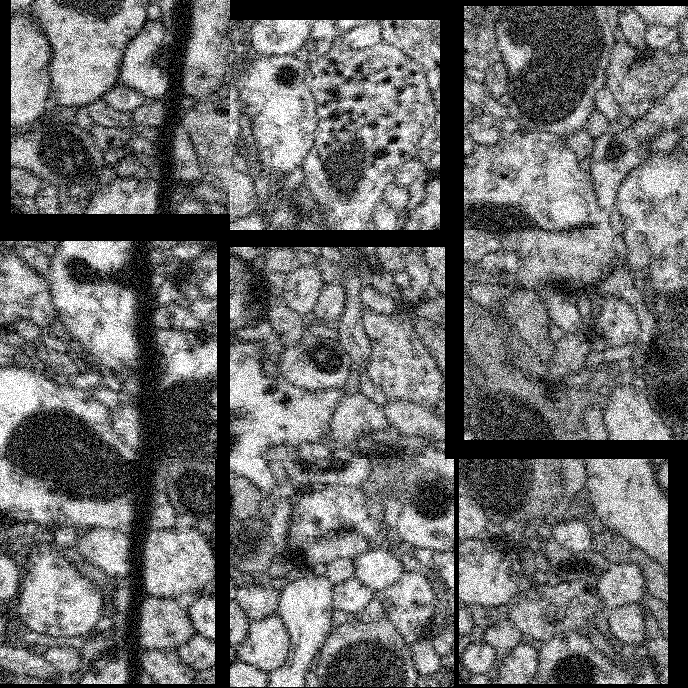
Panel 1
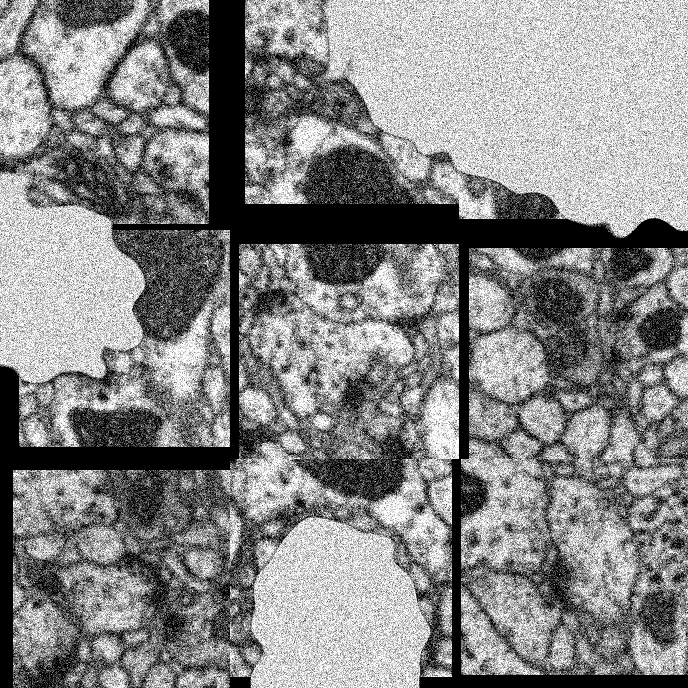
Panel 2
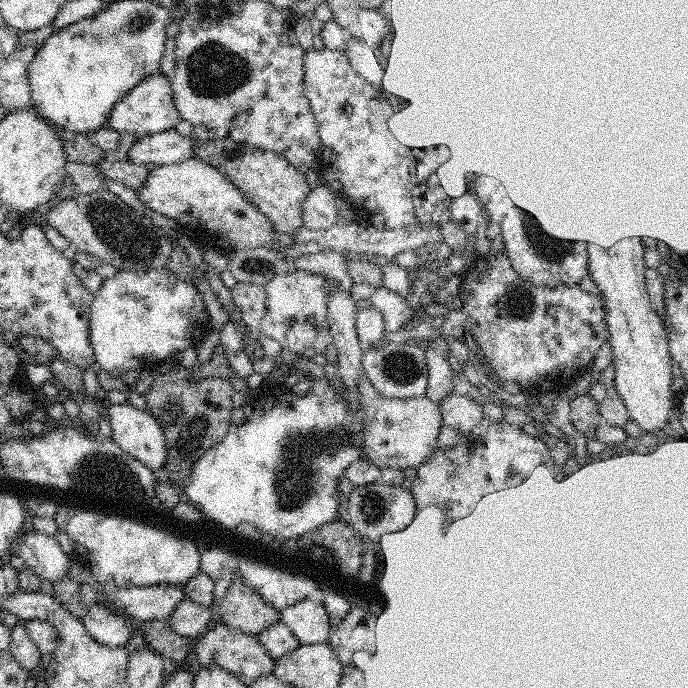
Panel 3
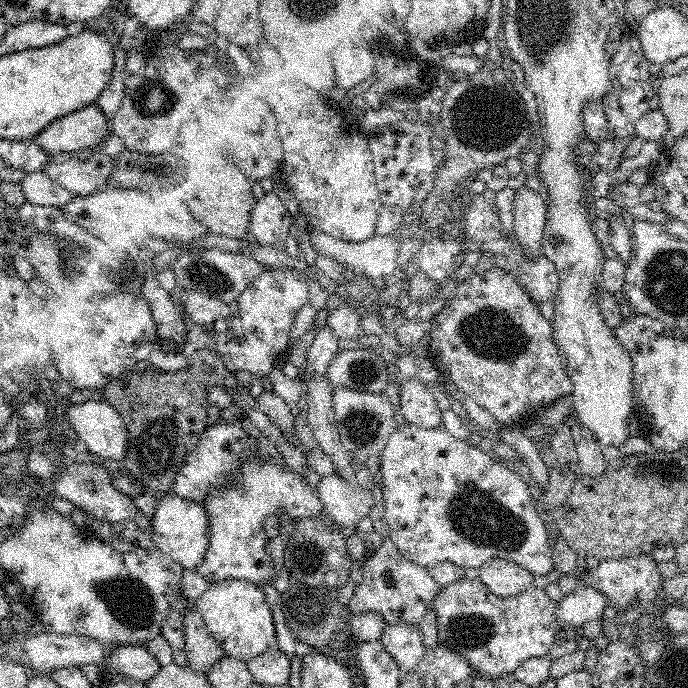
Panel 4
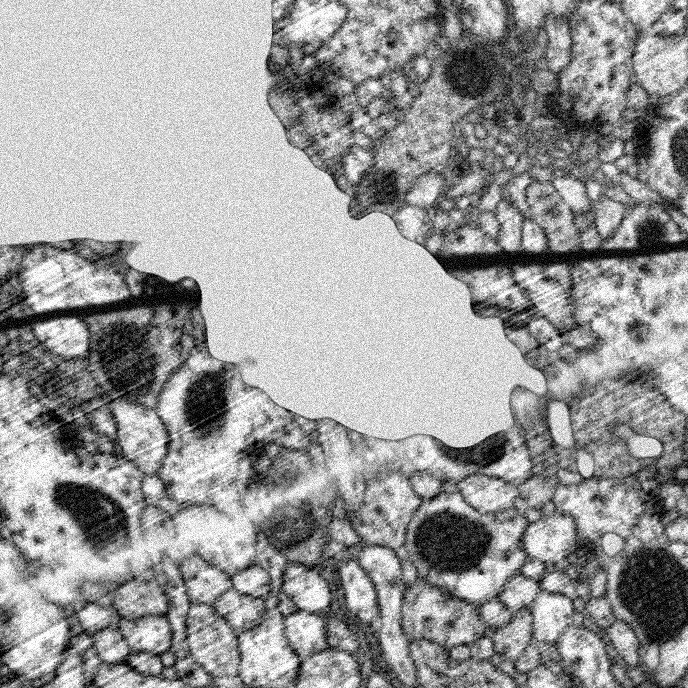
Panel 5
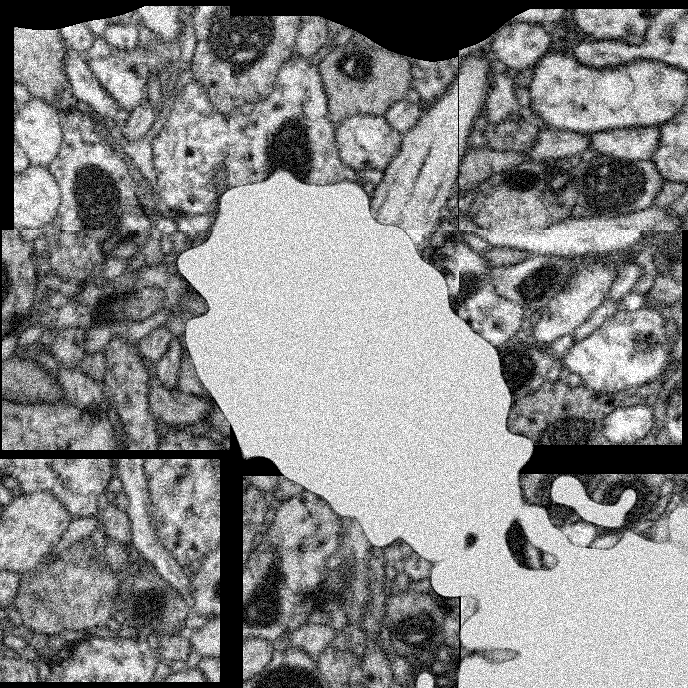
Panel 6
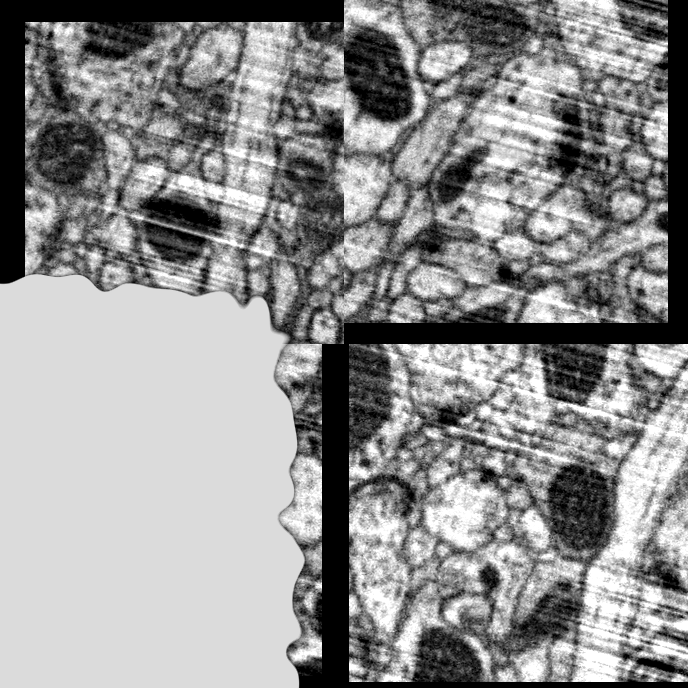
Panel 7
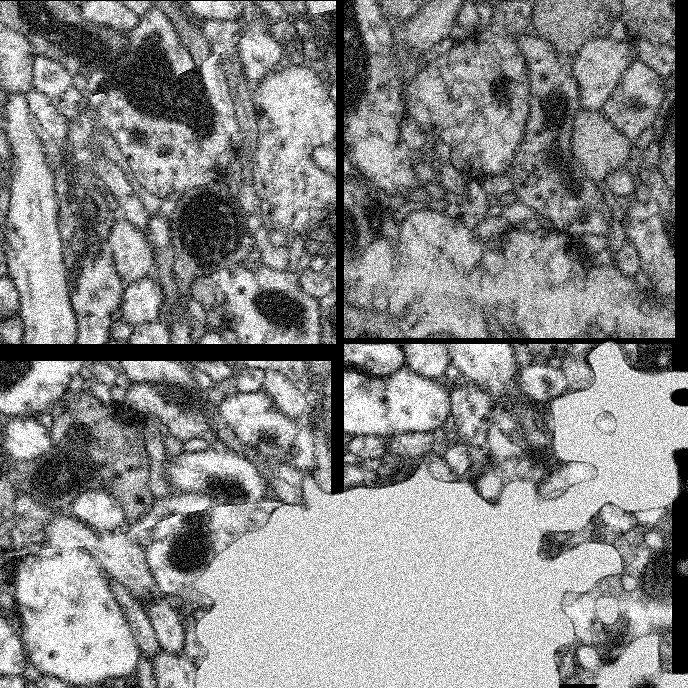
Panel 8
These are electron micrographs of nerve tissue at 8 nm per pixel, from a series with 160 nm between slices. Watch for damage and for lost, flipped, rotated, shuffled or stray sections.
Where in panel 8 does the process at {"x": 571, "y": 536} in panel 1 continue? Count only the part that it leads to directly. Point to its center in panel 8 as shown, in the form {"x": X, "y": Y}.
{"x": 144, "y": 300}

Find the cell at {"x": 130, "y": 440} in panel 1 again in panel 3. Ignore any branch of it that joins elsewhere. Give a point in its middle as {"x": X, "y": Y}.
{"x": 136, "y": 431}

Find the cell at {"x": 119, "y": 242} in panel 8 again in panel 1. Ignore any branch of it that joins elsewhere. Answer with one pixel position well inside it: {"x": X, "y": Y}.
{"x": 464, "y": 518}

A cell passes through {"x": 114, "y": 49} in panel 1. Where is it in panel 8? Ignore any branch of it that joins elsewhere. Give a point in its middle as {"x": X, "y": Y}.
{"x": 363, "y": 406}

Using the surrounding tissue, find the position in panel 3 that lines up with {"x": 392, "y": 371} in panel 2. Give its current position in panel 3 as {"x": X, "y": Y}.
{"x": 605, "y": 347}

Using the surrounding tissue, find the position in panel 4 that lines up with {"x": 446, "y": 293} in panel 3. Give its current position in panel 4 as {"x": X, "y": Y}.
{"x": 414, "y": 299}

